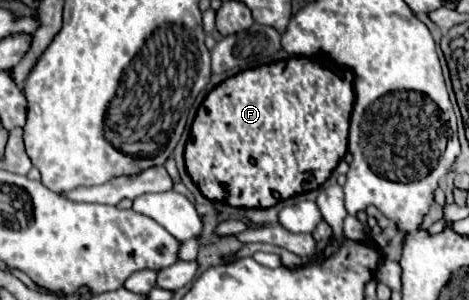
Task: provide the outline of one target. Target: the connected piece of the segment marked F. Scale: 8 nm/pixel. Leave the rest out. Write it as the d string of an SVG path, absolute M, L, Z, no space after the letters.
M289 58L239 72L215 86L191 126L191 138L185 146L185 166L205 198L235 208L269 208L273 192L291 198L319 188L347 152L349 116L353 110L351 72L333 72L315 60Z

